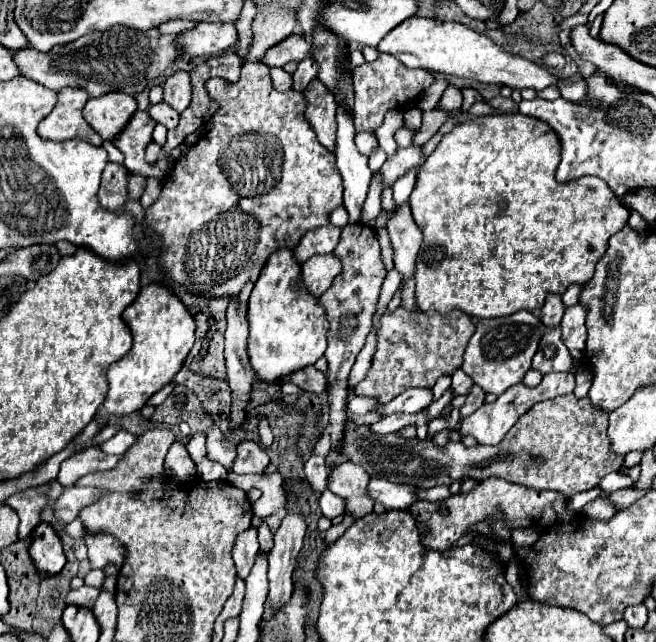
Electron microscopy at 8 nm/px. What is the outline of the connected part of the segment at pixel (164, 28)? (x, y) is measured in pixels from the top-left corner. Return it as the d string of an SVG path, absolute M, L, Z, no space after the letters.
M172 20L157 27L161 34L178 34L184 30L192 29L198 21Z

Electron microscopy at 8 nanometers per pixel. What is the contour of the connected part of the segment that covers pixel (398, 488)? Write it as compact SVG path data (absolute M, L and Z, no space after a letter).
M372 477L368 483L368 495L376 503L382 503L386 511L408 509L412 503L416 503L418 491L420 491L418 487L412 487L406 483L392 483L380 477Z

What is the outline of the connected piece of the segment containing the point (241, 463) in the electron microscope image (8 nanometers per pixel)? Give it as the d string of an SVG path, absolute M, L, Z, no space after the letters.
M240 441L236 447L236 459L230 467L234 473L262 473L270 463L266 451L254 441Z

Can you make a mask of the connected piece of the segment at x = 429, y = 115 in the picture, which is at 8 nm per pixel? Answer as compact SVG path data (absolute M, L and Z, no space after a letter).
M440 109L424 111L424 117L422 117L422 131L420 131L422 135L416 135L414 145L424 145L451 115L452 113L450 111L441 111Z

